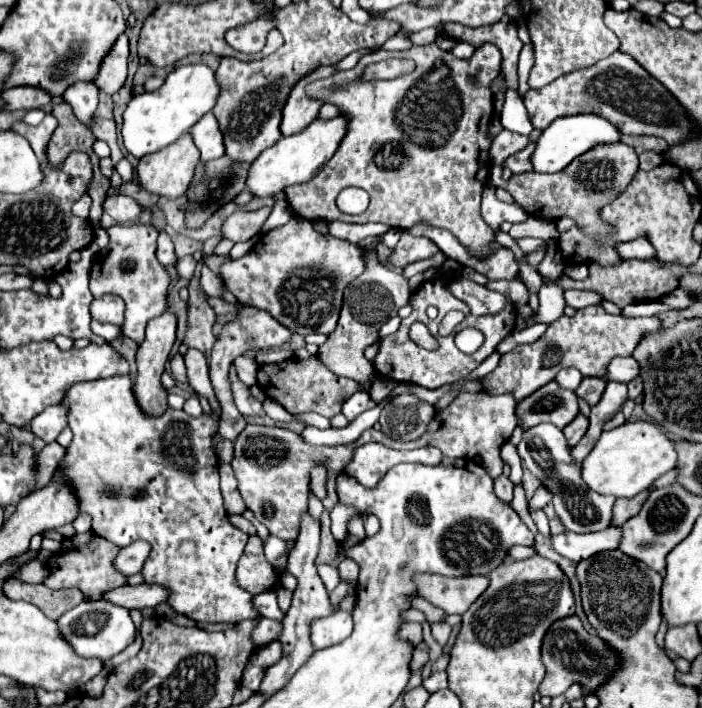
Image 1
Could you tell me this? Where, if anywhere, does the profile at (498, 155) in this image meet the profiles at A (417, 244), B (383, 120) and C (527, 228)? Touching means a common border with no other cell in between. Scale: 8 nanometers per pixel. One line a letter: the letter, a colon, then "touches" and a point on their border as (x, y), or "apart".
A: apart
B: touches (488, 152)
C: apart

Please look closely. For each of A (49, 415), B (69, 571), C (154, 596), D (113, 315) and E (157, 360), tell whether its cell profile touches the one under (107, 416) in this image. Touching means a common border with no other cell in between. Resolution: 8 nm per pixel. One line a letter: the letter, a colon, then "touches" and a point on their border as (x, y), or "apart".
A: touches (66, 413)
B: touches (107, 540)
C: touches (162, 587)
D: apart
E: touches (140, 408)

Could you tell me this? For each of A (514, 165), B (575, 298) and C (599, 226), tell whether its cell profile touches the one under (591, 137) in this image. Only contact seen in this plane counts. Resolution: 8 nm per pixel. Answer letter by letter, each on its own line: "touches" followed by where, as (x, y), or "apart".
A: touches (530, 156)
B: apart
C: touches (574, 158)

